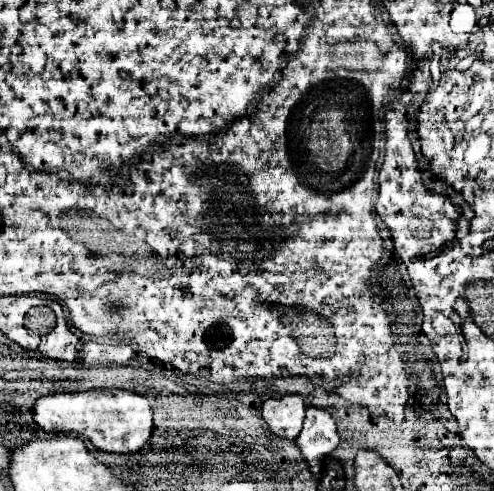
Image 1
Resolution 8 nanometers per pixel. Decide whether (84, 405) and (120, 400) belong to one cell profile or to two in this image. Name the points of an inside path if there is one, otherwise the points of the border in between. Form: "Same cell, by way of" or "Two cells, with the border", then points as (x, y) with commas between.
Same cell, by way of (104, 401)

